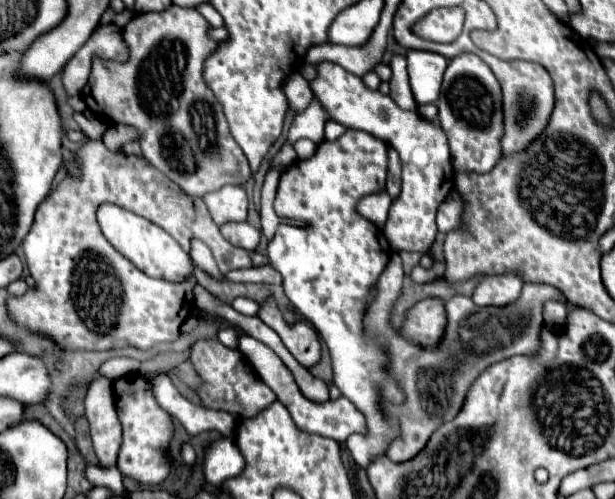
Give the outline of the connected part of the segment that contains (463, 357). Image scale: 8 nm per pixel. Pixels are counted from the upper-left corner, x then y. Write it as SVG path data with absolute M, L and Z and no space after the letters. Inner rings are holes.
M393 253L377 282L378 294L367 309L364 320L367 336L375 339L389 354L391 376L401 384L407 394L407 402L397 412L401 420L401 436L389 446L387 456L391 462L407 462L427 446L431 434L463 408L469 386L475 378L491 364L511 358L515 354L535 354L541 340L539 332L543 326L543 304L547 300L561 300L561 292L549 284L527 282L521 298L509 306L475 306L467 296L451 298L447 308L445 334L435 346L421 346L405 338L391 323L391 311L401 294L405 273L399 253Z

